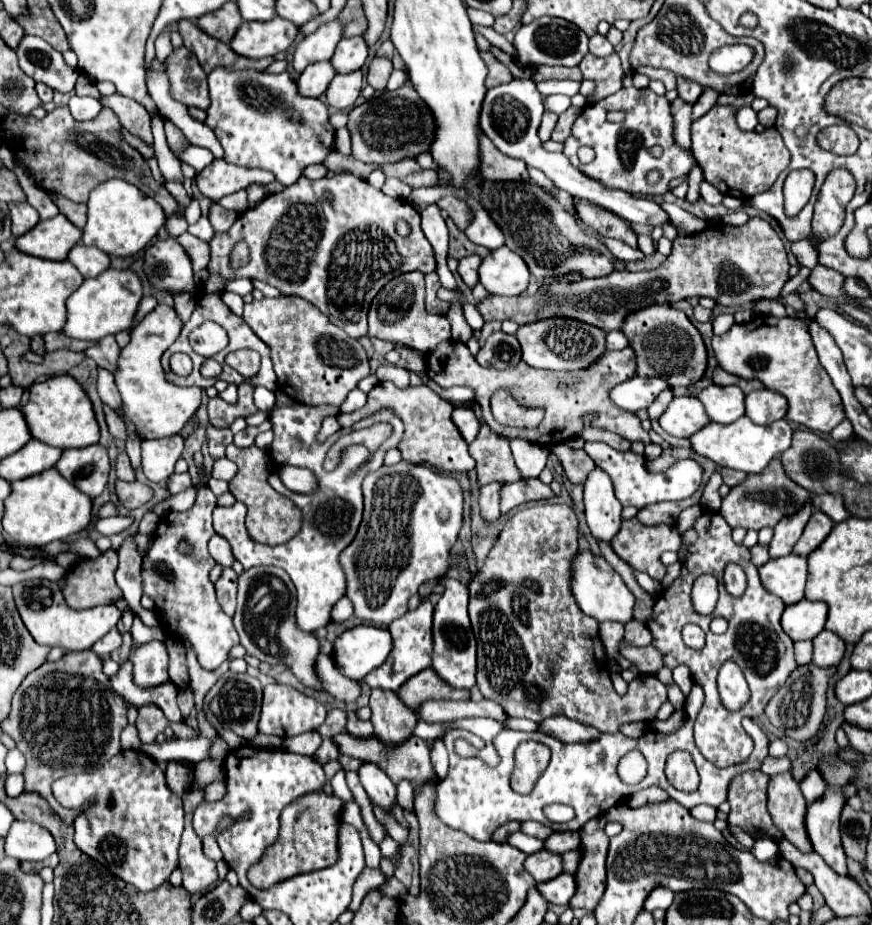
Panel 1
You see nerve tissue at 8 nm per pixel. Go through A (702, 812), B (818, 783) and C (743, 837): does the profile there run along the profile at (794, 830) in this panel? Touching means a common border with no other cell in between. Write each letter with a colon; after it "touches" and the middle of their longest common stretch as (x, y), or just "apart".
A: apart
B: touches (803, 794)
C: apart

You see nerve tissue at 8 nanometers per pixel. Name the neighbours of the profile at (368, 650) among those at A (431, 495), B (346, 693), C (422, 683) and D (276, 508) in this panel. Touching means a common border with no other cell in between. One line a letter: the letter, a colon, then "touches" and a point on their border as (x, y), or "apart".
A: touches (375, 624)
B: touches (341, 672)
C: apart
D: apart

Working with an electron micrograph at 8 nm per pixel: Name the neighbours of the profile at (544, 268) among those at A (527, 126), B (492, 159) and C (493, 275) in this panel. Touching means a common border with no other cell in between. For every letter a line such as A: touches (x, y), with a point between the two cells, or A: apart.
A: touches (565, 191)
B: touches (506, 180)
C: touches (520, 256)

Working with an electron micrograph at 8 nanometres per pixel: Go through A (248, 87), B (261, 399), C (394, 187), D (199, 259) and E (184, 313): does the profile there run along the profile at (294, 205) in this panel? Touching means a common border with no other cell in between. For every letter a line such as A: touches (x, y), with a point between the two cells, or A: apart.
A: touches (295, 182)
B: touches (265, 387)
C: touches (391, 196)
D: touches (209, 254)
E: touches (192, 311)

